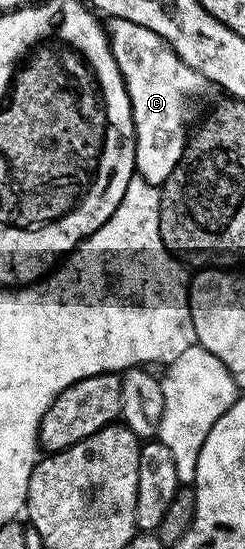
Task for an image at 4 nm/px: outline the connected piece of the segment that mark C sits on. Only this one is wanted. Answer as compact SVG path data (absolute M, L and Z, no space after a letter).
M108 18L105 23L107 38L111 40L111 52L117 61L117 69L121 69L121 77L125 81L125 89L129 93L129 101L133 109L133 125L135 126L135 169L138 178L149 181L149 185L162 188L163 182L173 173L173 169L183 159L183 151L189 140L187 122L191 119L191 103L187 99L195 99L205 88L205 80L197 73L153 29L145 29L145 25L133 25L133 21Z

